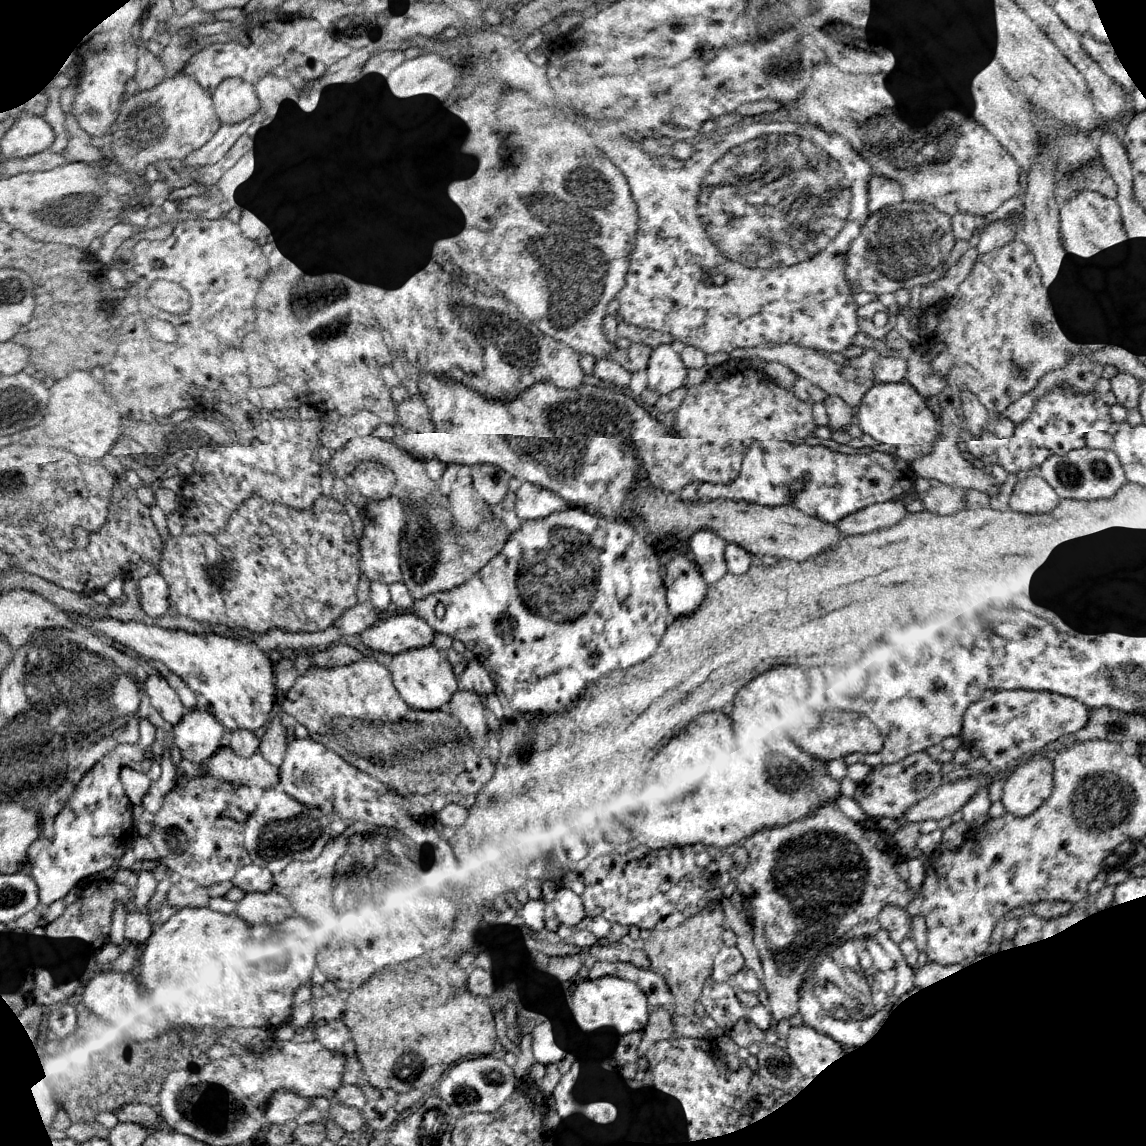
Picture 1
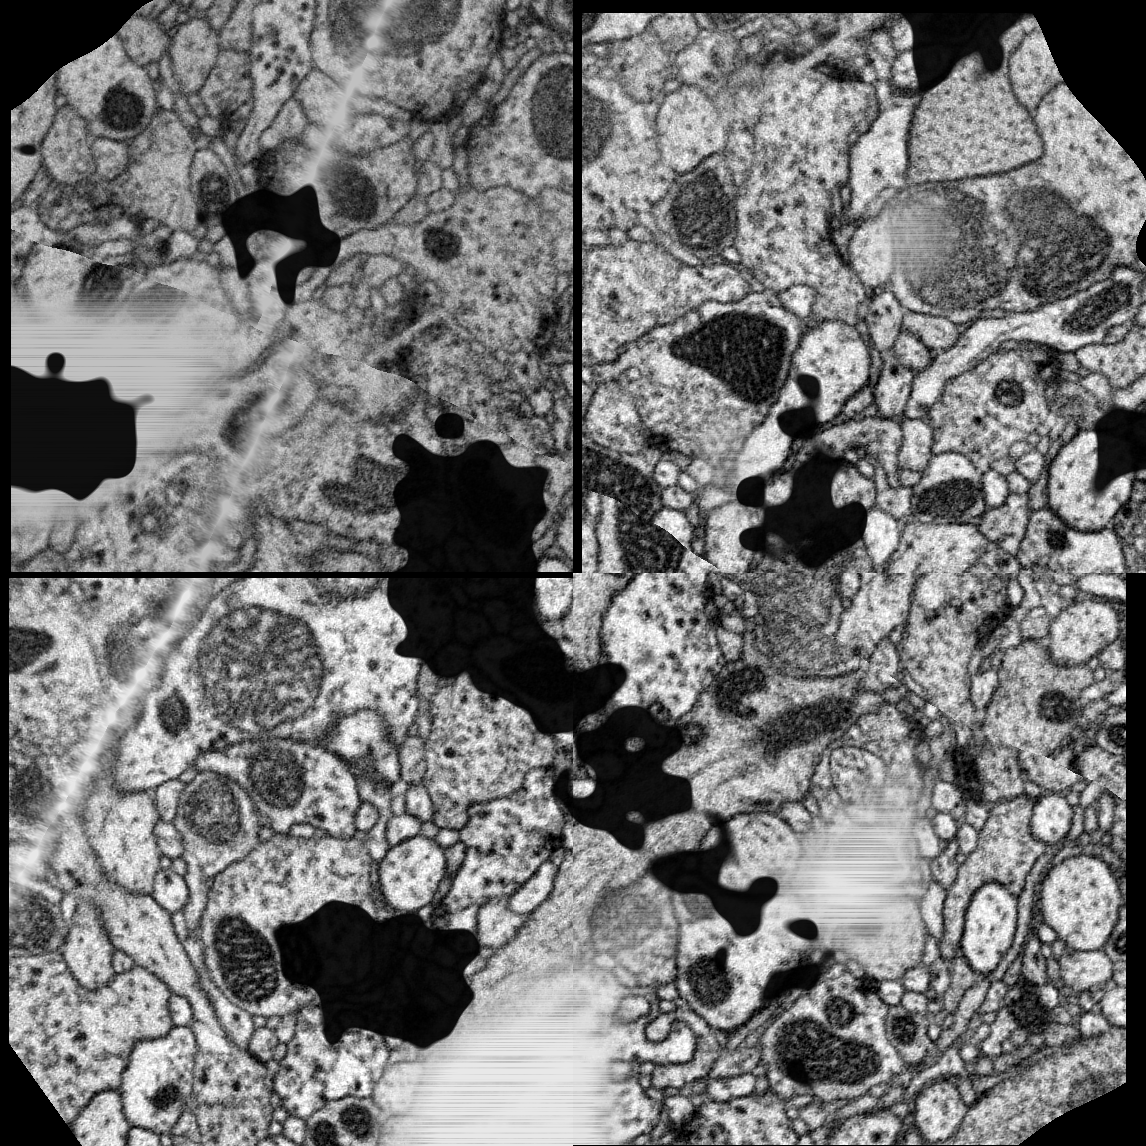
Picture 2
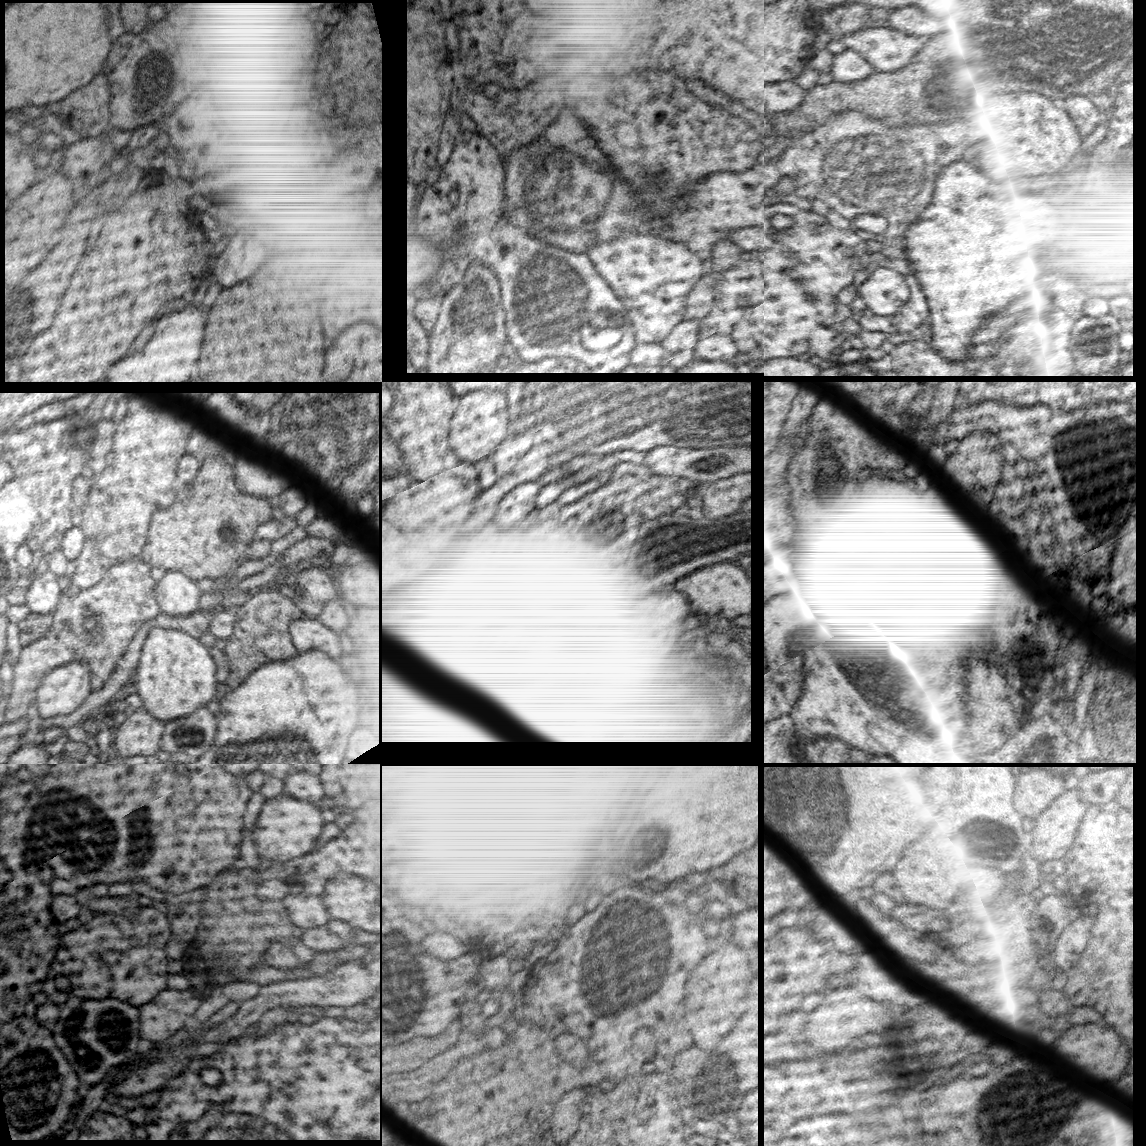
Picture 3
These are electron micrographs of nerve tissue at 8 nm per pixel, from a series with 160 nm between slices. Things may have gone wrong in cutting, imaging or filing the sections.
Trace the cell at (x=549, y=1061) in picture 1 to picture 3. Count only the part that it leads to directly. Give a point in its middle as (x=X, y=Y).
(x=178, y=595)

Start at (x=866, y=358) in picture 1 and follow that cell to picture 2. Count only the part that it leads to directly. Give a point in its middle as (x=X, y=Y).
(x=414, y=764)

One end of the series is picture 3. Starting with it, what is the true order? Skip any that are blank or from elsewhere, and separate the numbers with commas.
3, 2, 1

